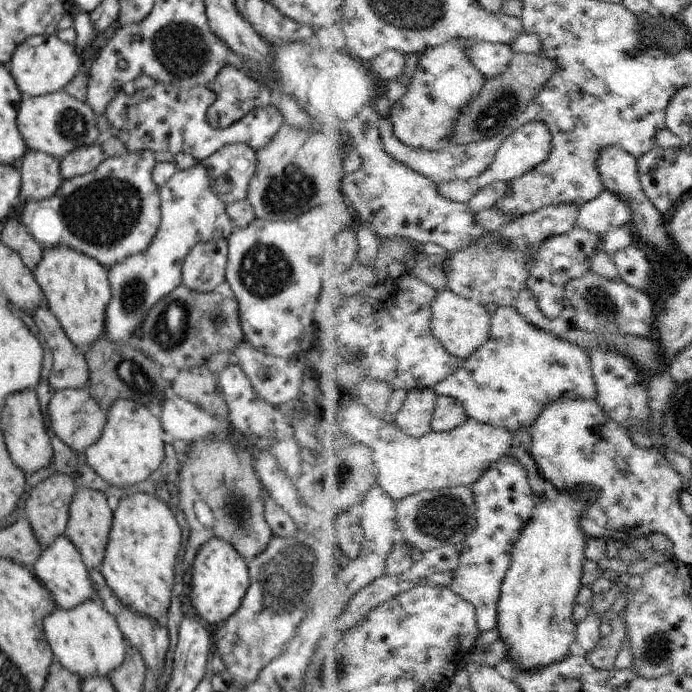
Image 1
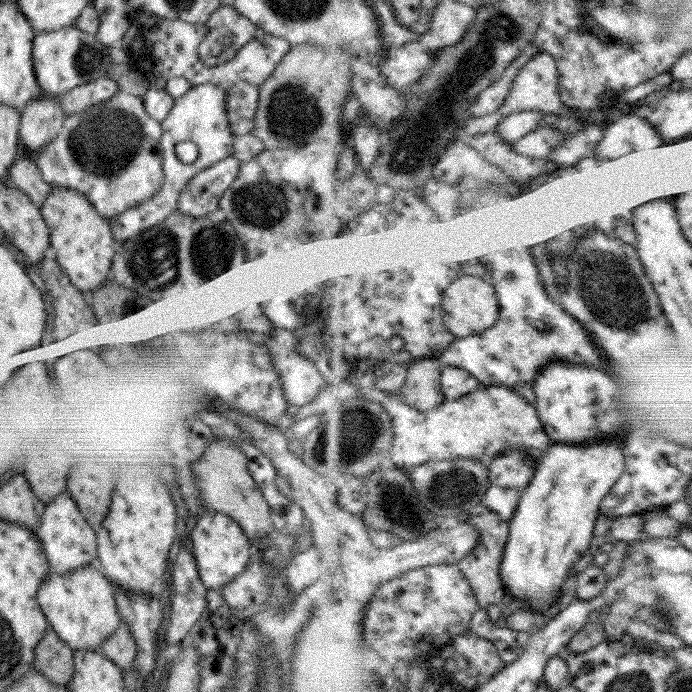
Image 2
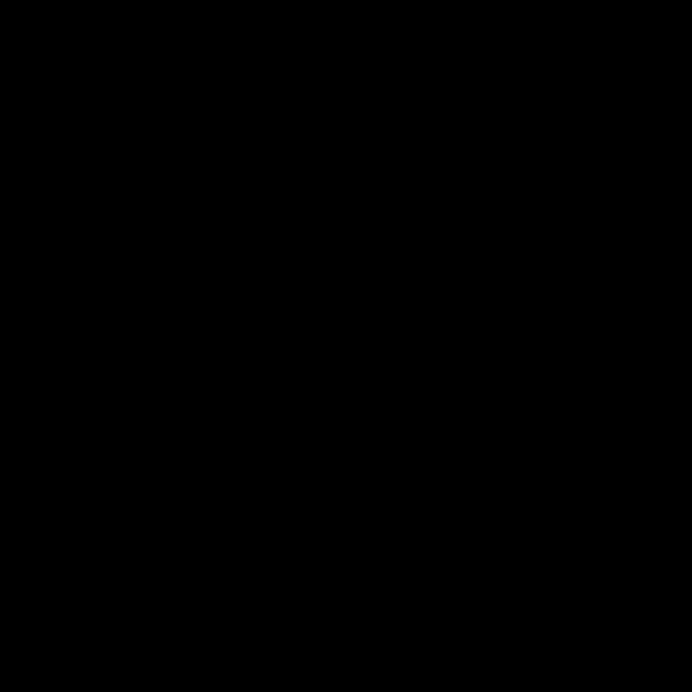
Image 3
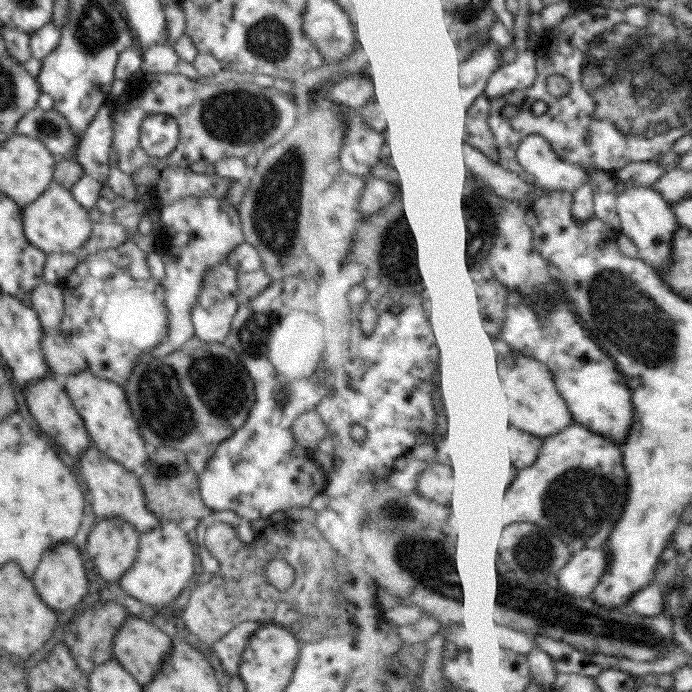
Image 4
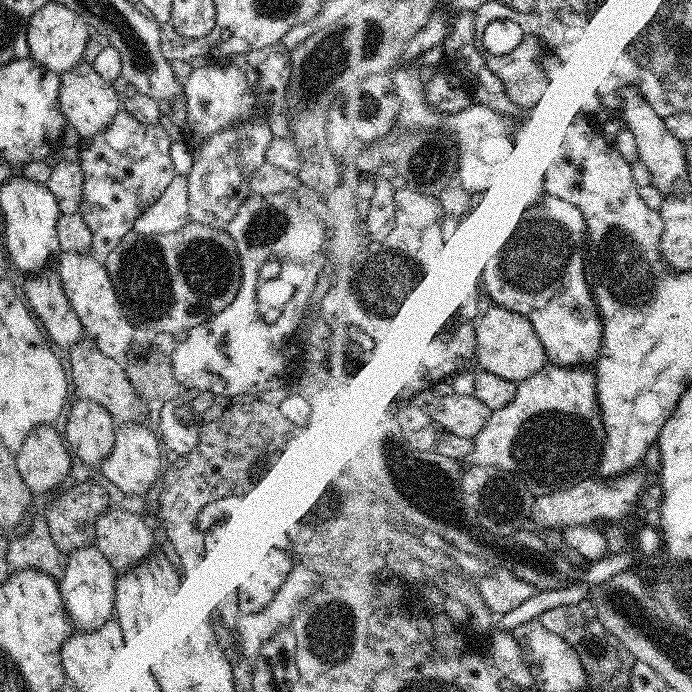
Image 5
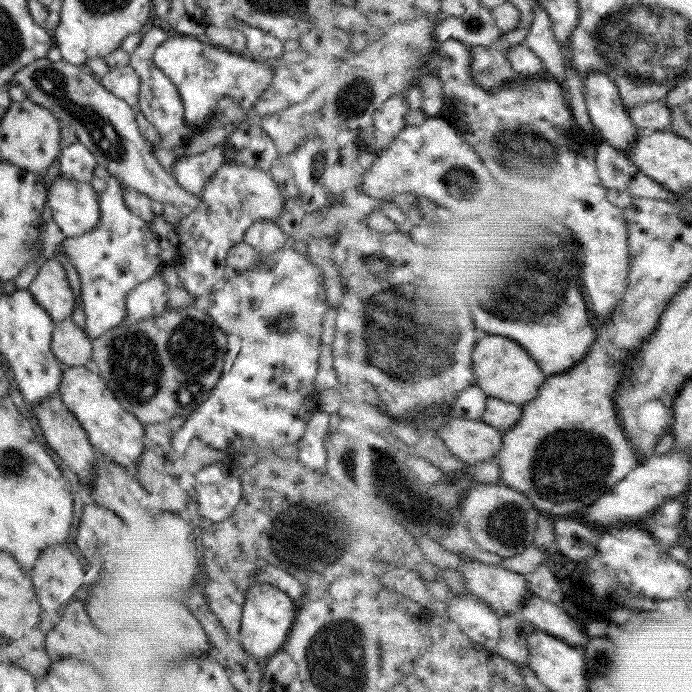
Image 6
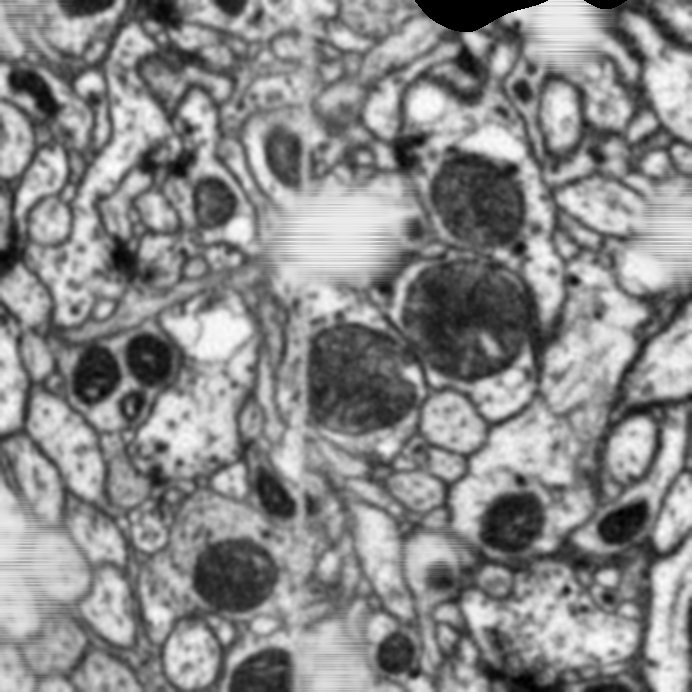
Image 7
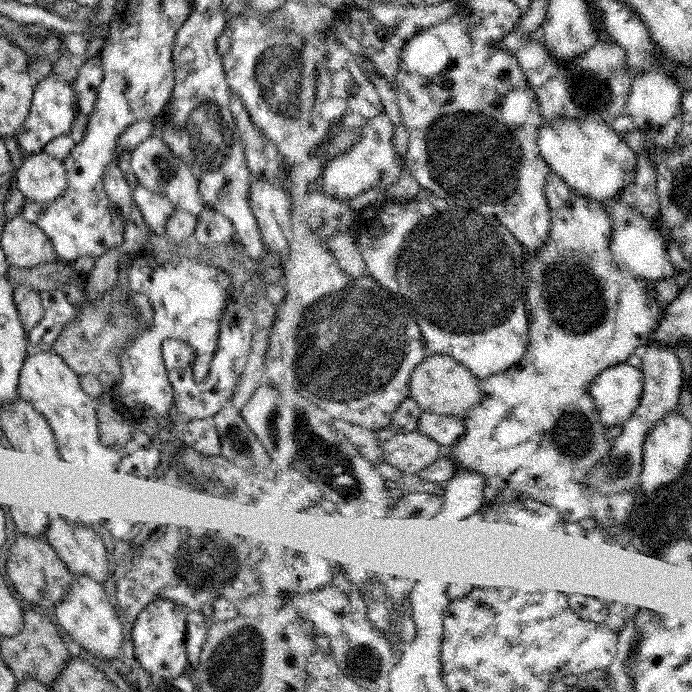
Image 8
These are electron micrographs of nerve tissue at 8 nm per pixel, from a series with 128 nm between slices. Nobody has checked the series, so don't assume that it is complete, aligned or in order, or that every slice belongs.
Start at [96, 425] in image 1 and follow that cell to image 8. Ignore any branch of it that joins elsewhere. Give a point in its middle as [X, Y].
[40, 576]

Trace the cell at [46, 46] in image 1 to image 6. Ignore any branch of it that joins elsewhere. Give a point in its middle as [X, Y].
[30, 136]

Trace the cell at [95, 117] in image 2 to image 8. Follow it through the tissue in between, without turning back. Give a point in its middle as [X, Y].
[138, 82]

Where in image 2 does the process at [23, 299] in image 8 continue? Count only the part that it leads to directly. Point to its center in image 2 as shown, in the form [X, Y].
[24, 173]

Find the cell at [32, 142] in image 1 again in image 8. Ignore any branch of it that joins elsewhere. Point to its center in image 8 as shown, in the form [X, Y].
[42, 178]

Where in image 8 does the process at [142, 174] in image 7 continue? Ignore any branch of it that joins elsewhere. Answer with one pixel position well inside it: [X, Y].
[118, 192]

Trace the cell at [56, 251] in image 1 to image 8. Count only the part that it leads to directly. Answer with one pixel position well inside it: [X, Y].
[46, 381]

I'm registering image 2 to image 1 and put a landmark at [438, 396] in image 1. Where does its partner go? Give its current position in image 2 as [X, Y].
[443, 366]

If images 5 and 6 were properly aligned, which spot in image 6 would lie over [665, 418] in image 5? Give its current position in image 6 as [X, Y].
[670, 429]

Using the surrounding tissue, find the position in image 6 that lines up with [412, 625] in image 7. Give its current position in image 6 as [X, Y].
[482, 578]

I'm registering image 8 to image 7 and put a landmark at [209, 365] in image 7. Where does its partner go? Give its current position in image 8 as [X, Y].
[198, 328]

